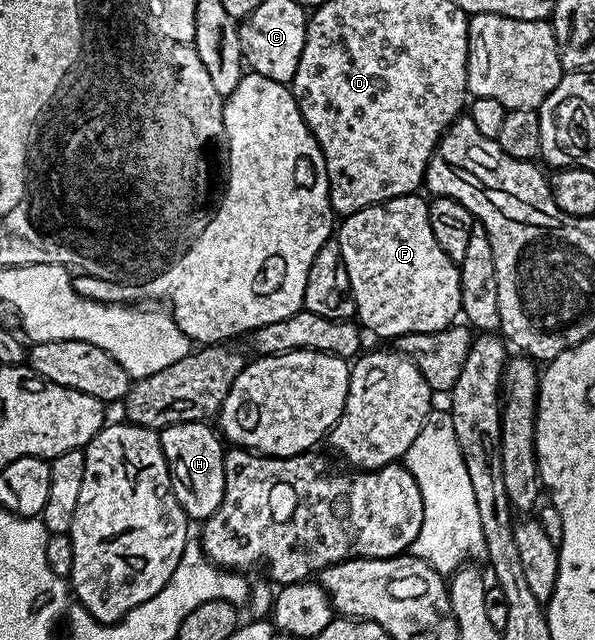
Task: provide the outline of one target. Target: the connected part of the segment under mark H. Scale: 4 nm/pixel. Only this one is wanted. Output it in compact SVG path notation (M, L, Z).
M204 421L179 423L160 431L160 448L168 462L168 472L172 478L172 491L184 512L188 514L189 520L192 521L209 519L218 509L218 505L222 505L224 496L226 447L217 428L215 426L207 427L206 424L207 422Z

